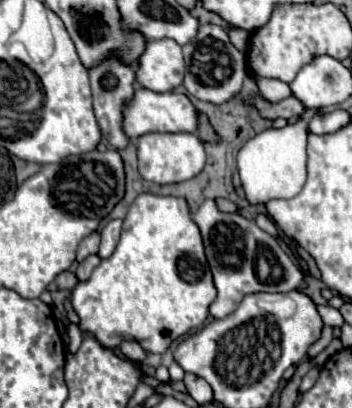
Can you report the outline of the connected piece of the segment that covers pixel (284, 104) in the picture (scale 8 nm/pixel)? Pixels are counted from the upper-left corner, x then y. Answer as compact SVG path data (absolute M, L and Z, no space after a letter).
M256 97L254 99L254 105L256 109L260 111L262 117L268 117L268 119L278 119L278 117L284 117L284 119L296 119L302 115L304 111L304 105L296 99L296 97L288 97L276 105L264 101L262 97Z

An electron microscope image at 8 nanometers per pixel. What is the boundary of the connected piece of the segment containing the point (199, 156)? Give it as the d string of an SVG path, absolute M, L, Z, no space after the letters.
M148 133L138 139L138 171L146 181L160 185L188 181L202 171L204 161L202 141L194 133Z

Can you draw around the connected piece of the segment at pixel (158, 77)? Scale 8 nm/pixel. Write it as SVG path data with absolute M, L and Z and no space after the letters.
M170 39L148 41L136 67L138 85L154 93L168 93L182 85L182 77L184 59L180 45Z

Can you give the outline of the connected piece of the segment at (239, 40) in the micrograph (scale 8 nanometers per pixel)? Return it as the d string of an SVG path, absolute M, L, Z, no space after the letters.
M230 29L230 31L228 31L228 37L230 37L230 41L232 41L232 45L234 45L236 49L240 49L240 51L246 53L246 41L248 41L248 37L250 37L248 31L244 31L244 29Z

